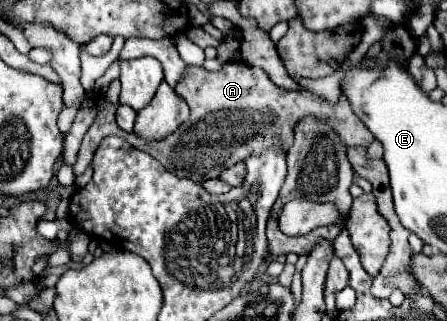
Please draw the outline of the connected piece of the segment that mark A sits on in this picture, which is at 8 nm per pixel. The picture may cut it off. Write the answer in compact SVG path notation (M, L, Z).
M243 61L225 63L219 71L205 71L203 67L187 67L185 79L175 89L177 95L187 101L191 117L171 137L157 143L147 143L135 133L125 133L123 129L119 129L115 123L117 105L97 97L95 99L97 115L83 137L79 157L73 167L75 177L79 177L91 165L95 149L109 135L123 137L135 149L141 149L151 157L155 157L173 175L197 183L215 179L221 175L221 169L229 169L235 163L245 161L249 155L263 153L269 147L279 147L279 143L283 151L289 151L289 147L293 145L293 127L301 117L307 115L313 115L325 123L331 121L333 125L339 125L335 133L341 137L341 143L345 147L367 147L373 141L373 135L355 117L349 101L345 101L343 95L339 103L333 107L325 99L313 95L307 89L303 91L279 89L263 69L251 67Z

